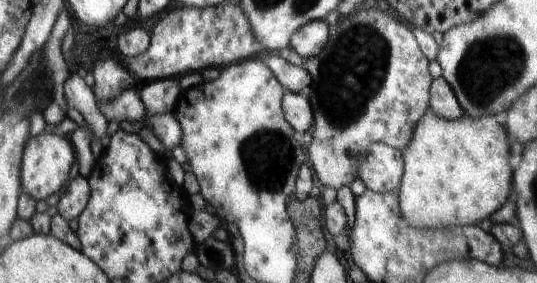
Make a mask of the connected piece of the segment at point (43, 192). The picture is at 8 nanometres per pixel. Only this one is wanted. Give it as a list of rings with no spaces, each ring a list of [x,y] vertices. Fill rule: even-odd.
[[[46,131],[30,137],[25,142],[21,158],[21,190],[30,195],[36,202],[46,200],[54,192],[60,190],[70,175],[70,168],[74,165],[76,155],[69,142],[69,136],[55,136],[51,131]]]

